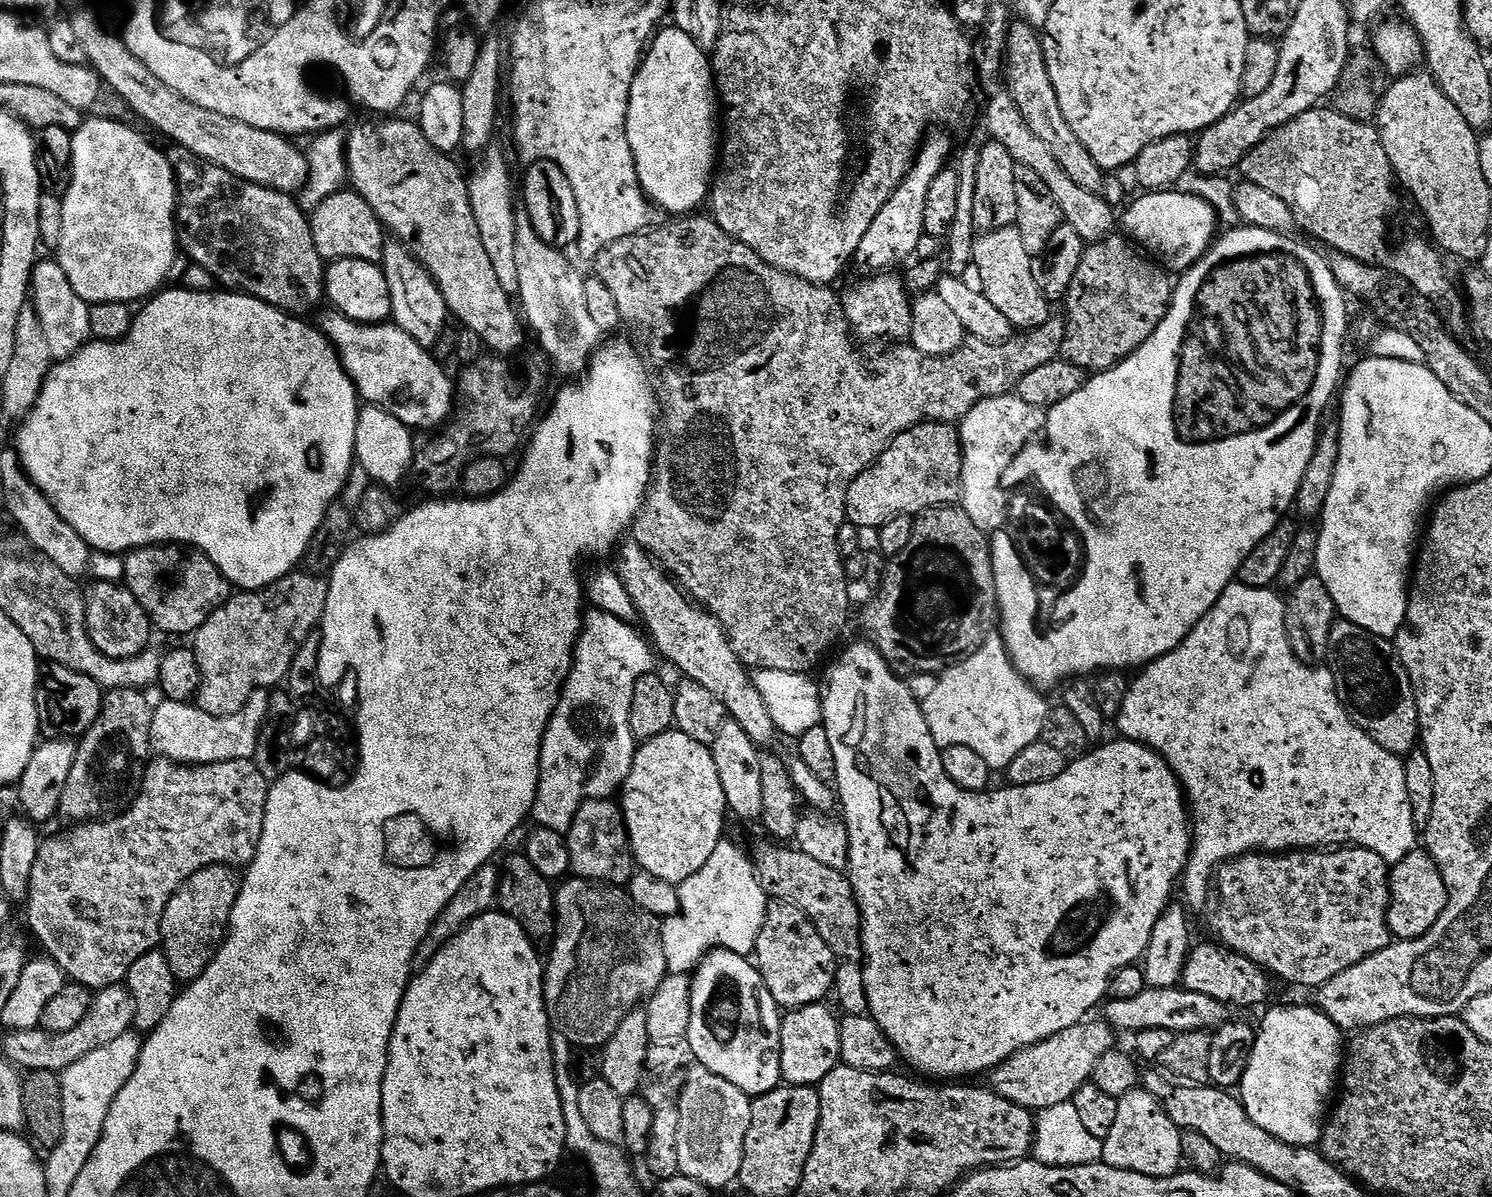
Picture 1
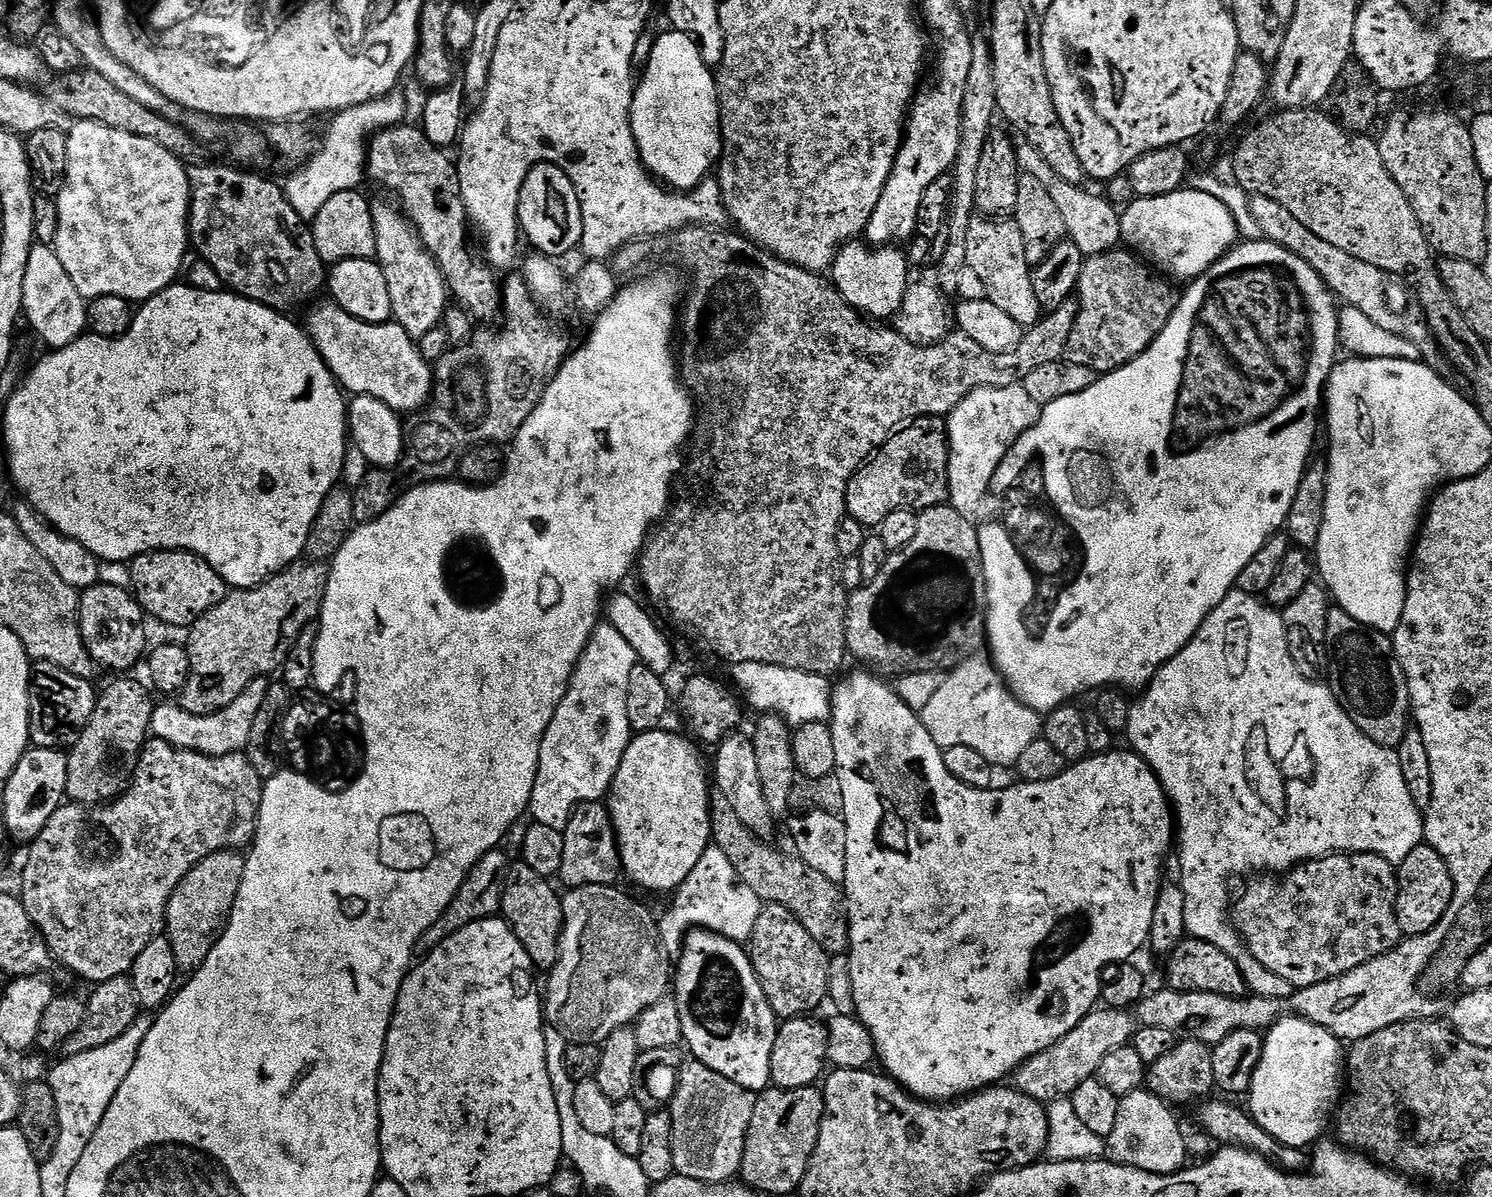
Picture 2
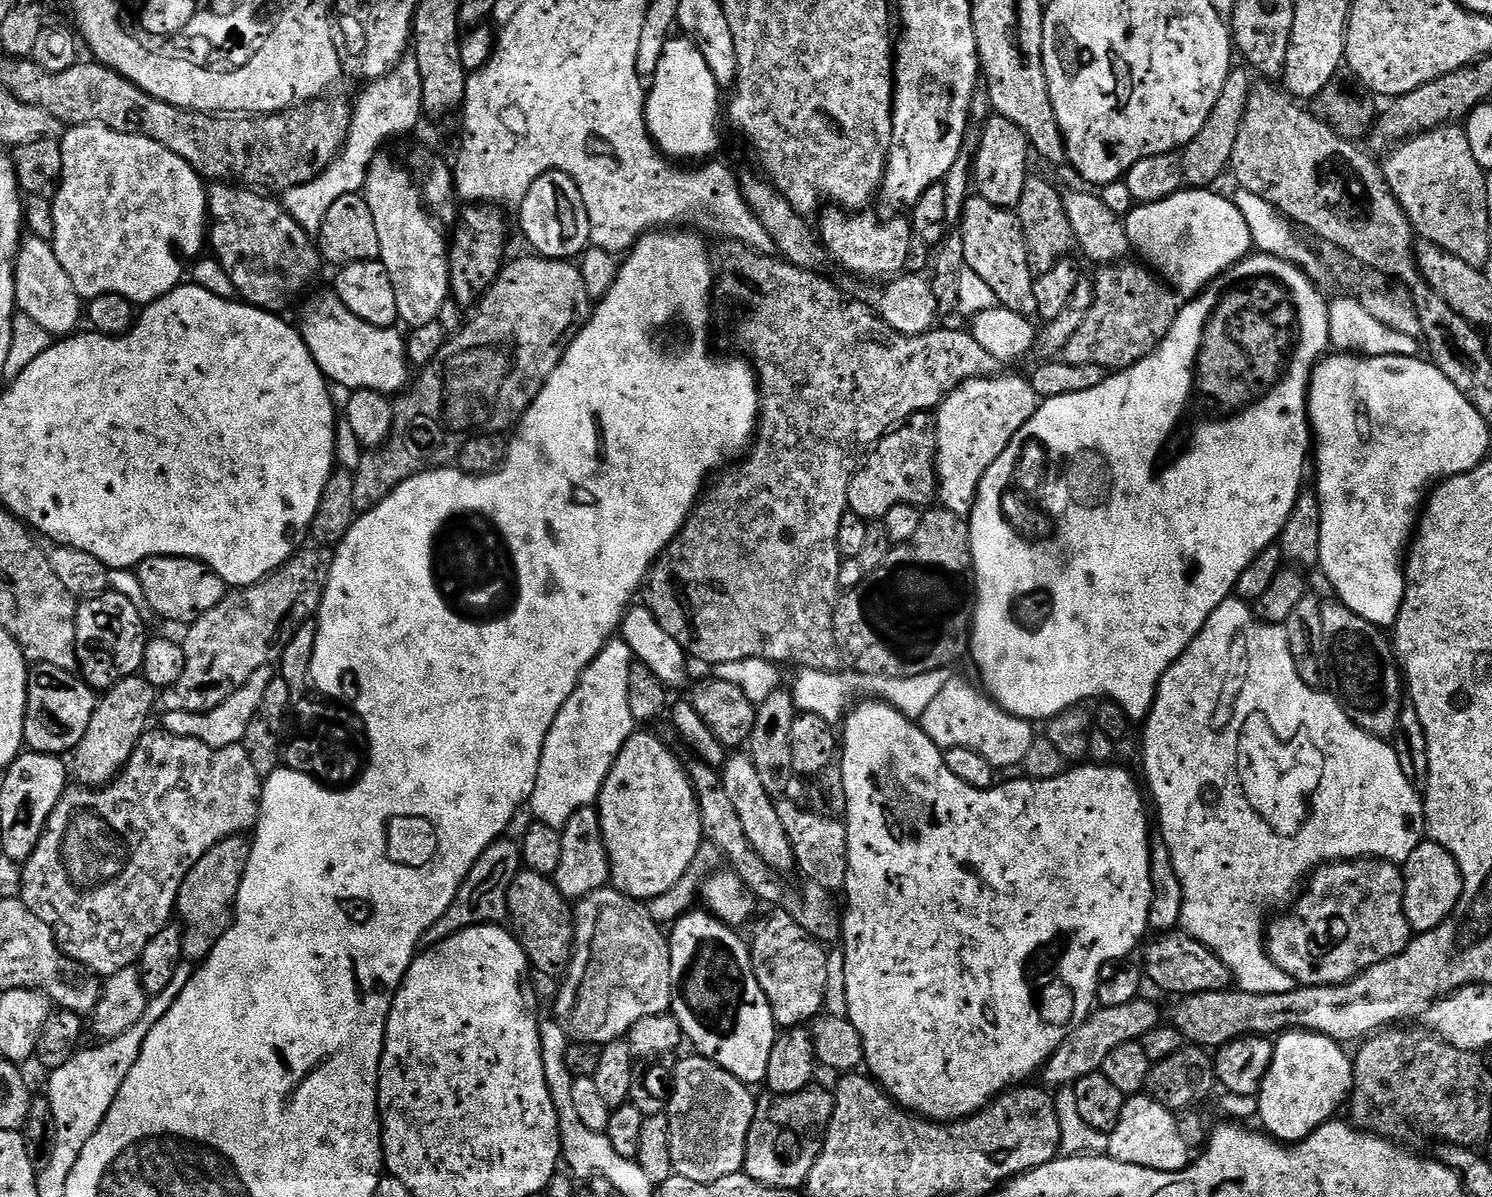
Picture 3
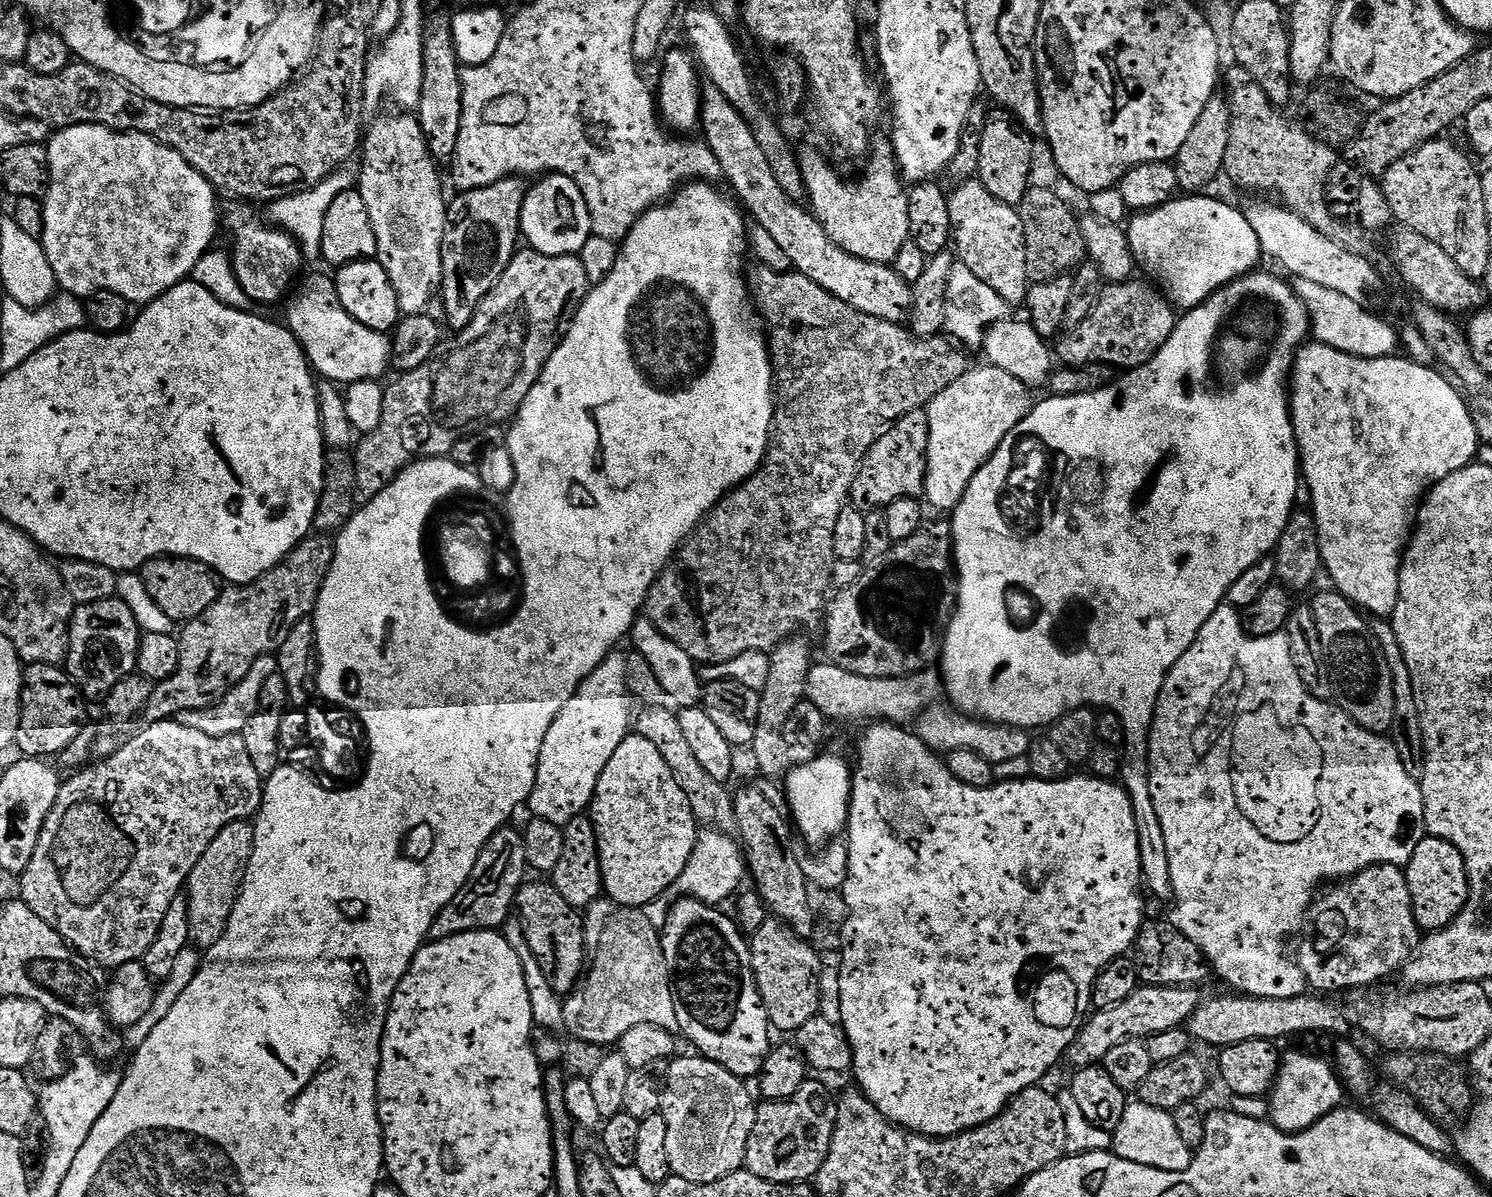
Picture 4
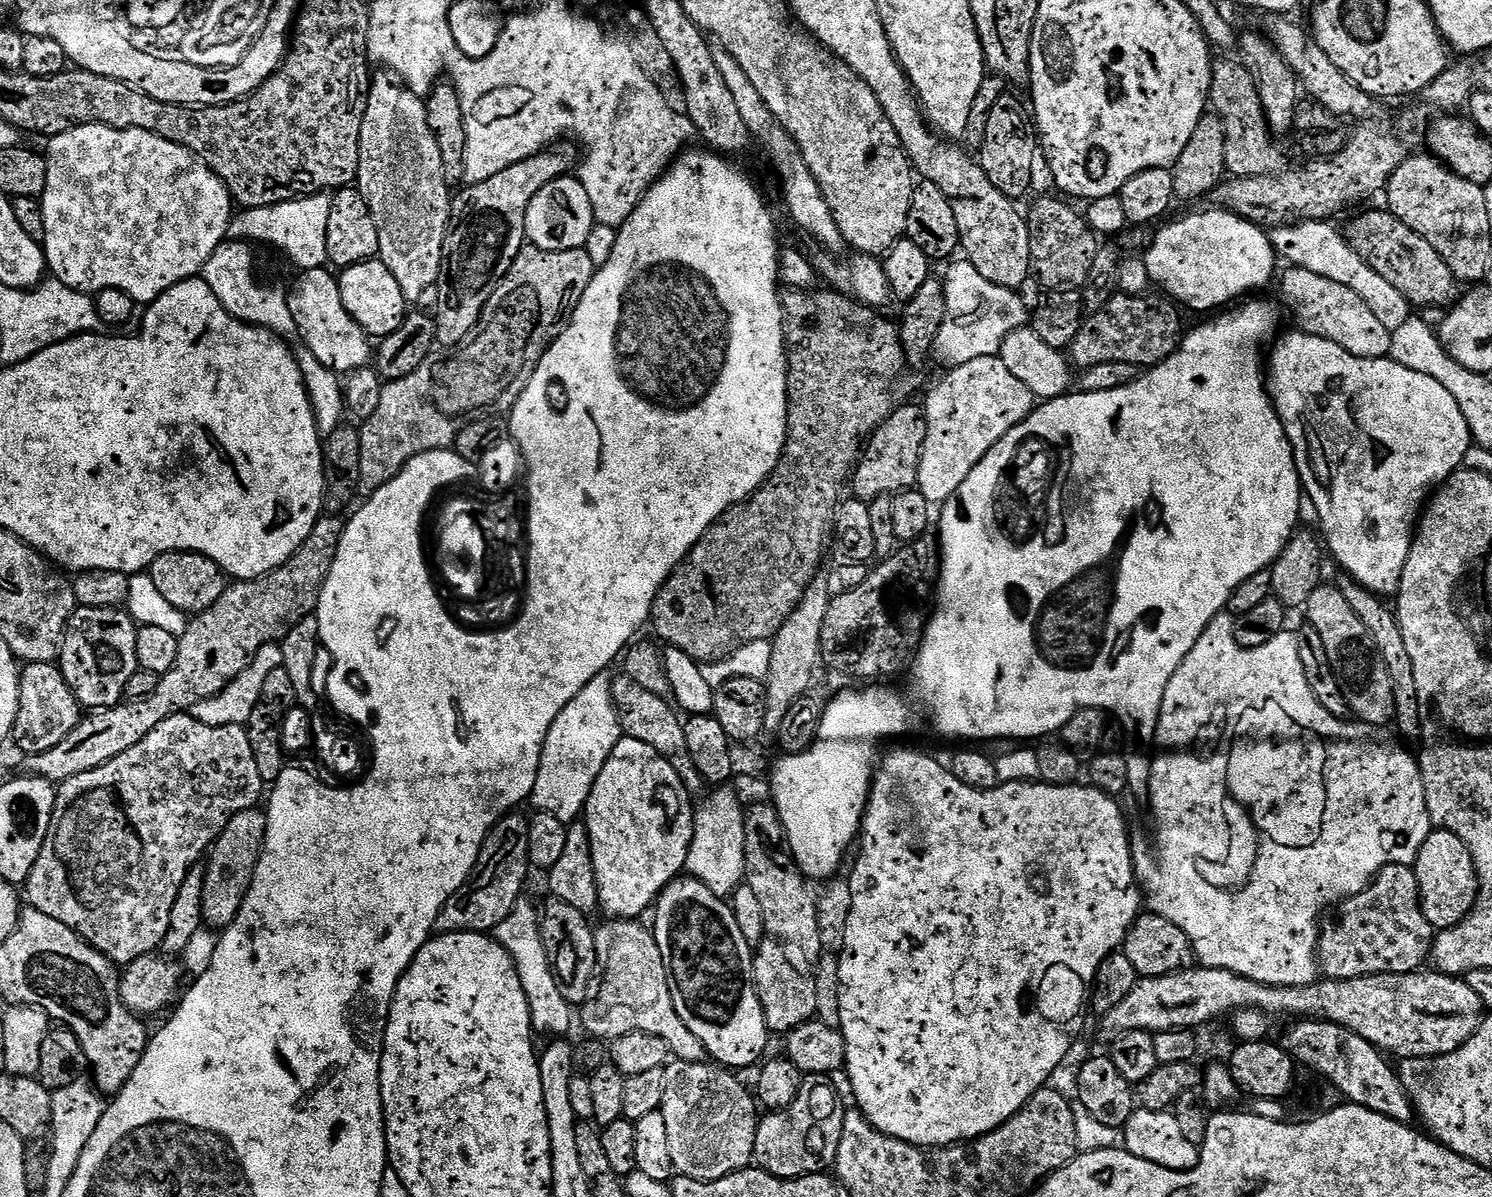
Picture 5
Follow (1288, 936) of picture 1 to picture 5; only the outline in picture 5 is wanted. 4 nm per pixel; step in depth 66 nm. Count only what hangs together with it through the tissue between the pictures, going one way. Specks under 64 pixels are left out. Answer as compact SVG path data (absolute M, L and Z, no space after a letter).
M1391 864L1373 878L1366 886L1366 890L1336 905L1331 915L1323 921L1320 941L1316 947L1318 968L1329 980L1349 980L1374 974L1418 972L1429 963L1433 939L1434 930L1430 922L1426 922L1426 914L1422 914L1415 867L1407 864Z

